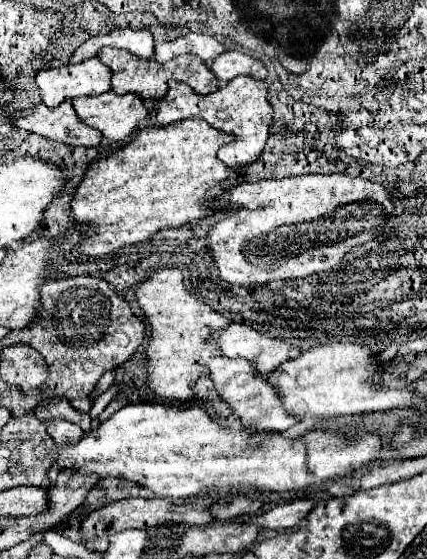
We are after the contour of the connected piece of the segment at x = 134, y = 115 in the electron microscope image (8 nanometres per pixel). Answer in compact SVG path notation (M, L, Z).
M105 92L99 96L79 96L71 102L77 116L109 140L127 138L137 124L149 116L137 94L117 96L113 92Z

